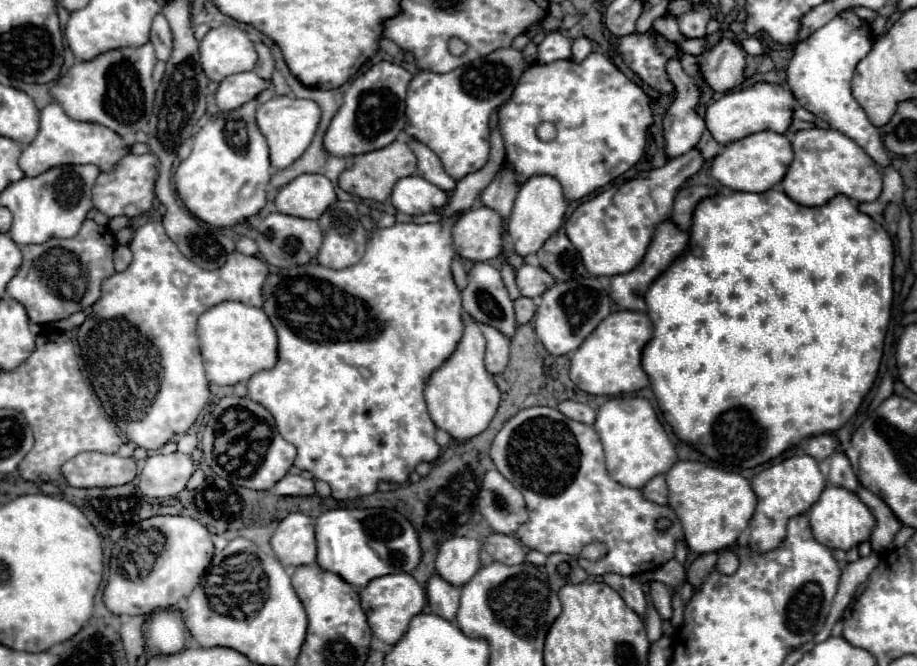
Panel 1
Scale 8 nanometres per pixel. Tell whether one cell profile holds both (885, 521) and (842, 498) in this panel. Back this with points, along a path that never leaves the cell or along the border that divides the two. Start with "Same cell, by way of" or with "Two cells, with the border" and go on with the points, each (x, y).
Two cells, with the border (855, 492), (863, 501), (863, 504), (870, 508), (875, 519), (874, 529), (872, 529), (869, 541)

